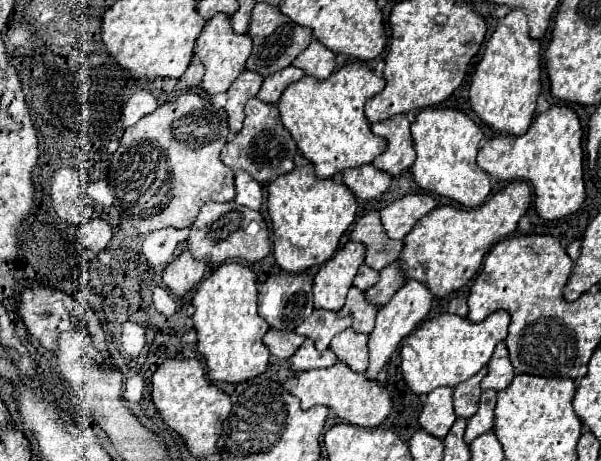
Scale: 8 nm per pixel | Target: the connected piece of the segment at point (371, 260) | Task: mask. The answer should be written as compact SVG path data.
M371 211L365 217L361 217L355 225L355 229L349 233L349 241L357 241L365 245L365 265L373 267L375 271L391 265L401 249L401 241L393 241L385 235L379 219L379 211Z

